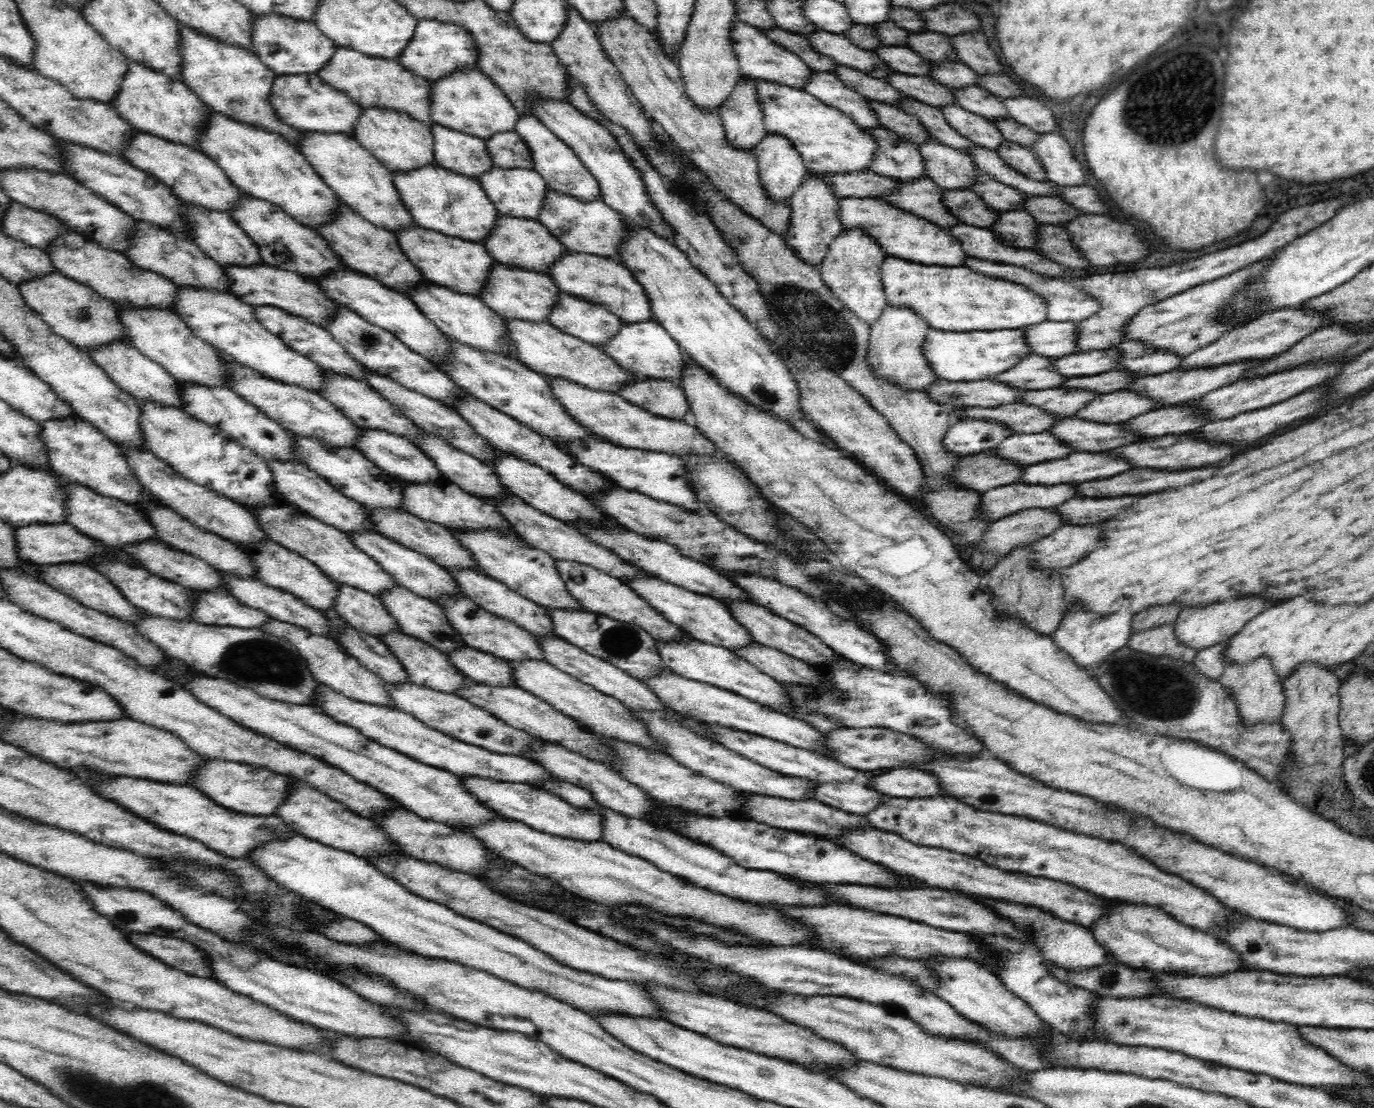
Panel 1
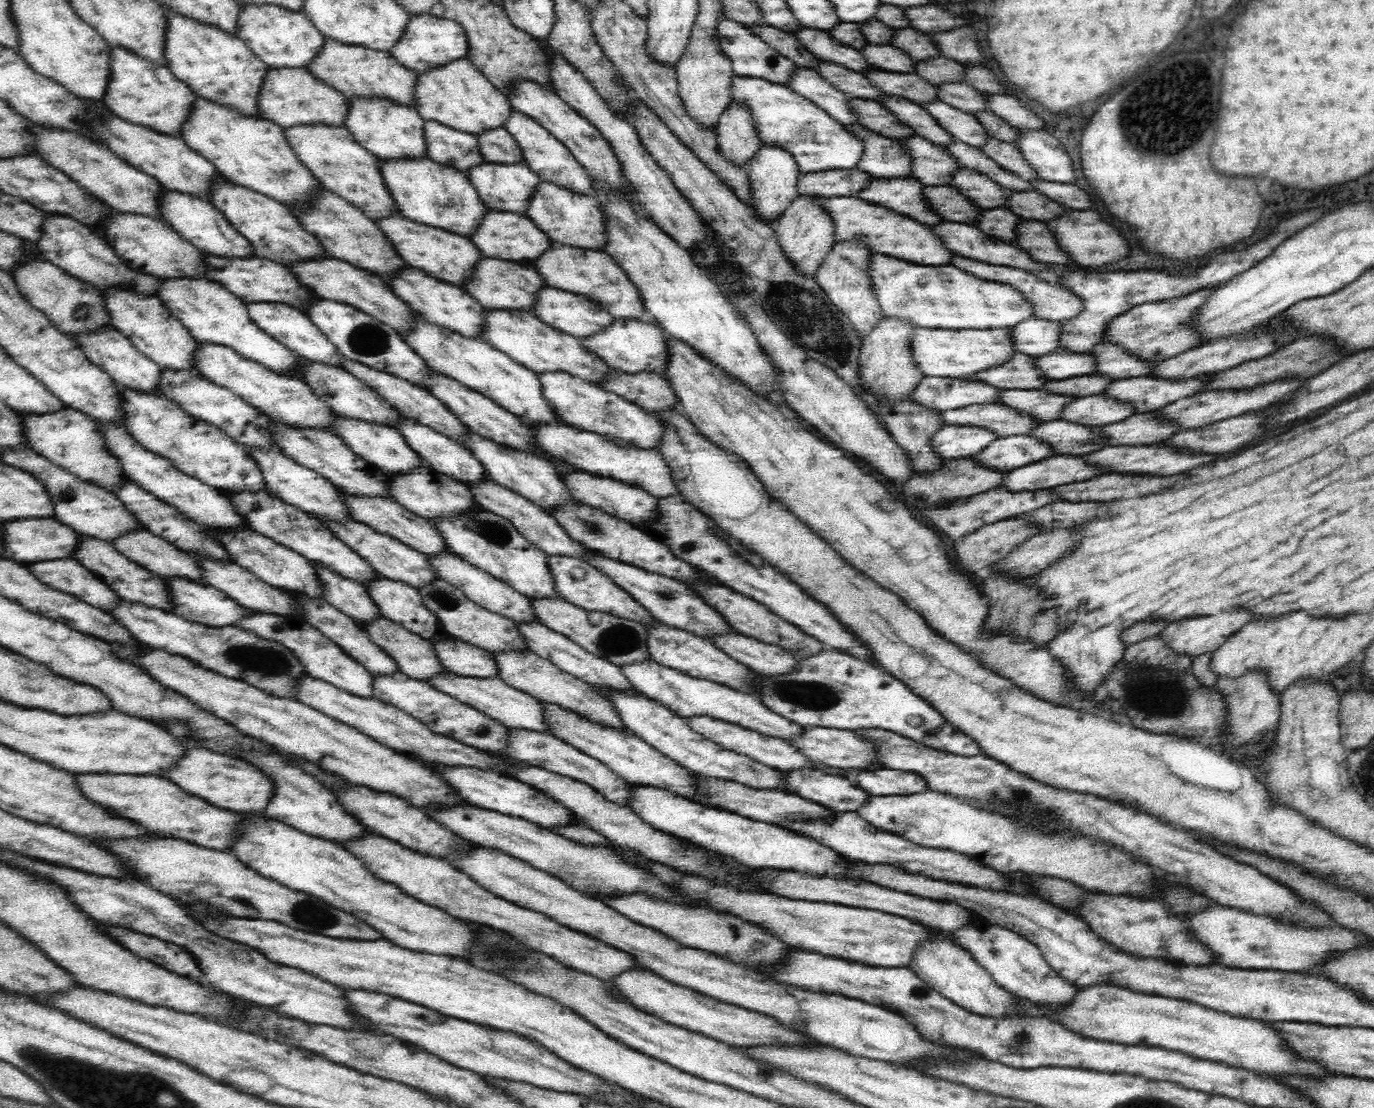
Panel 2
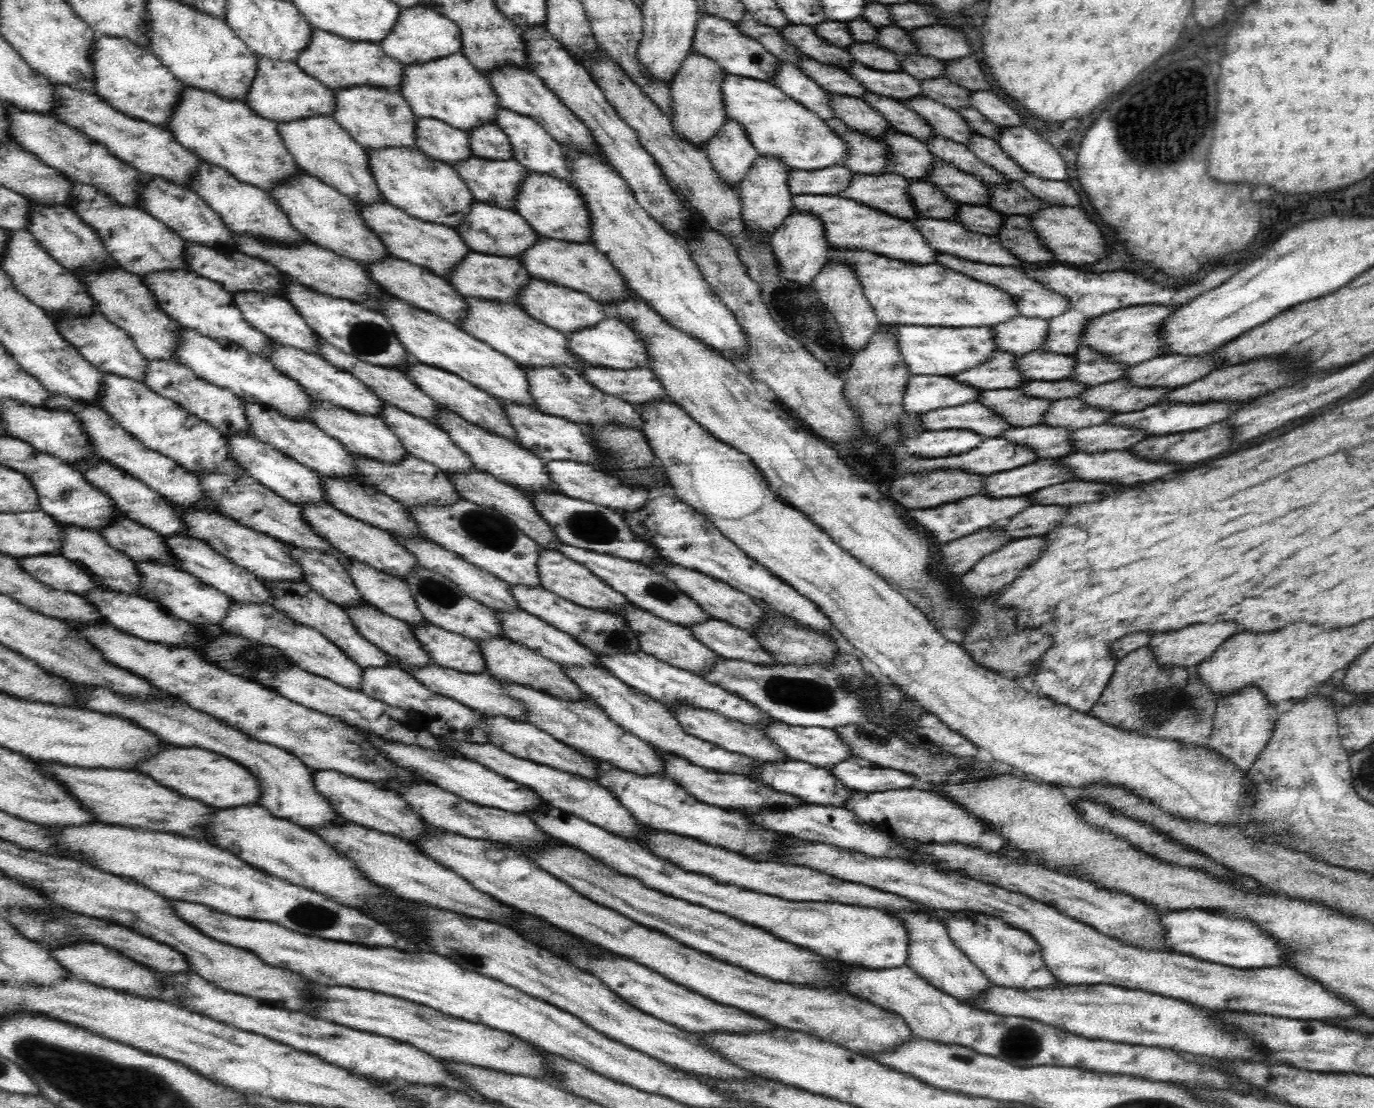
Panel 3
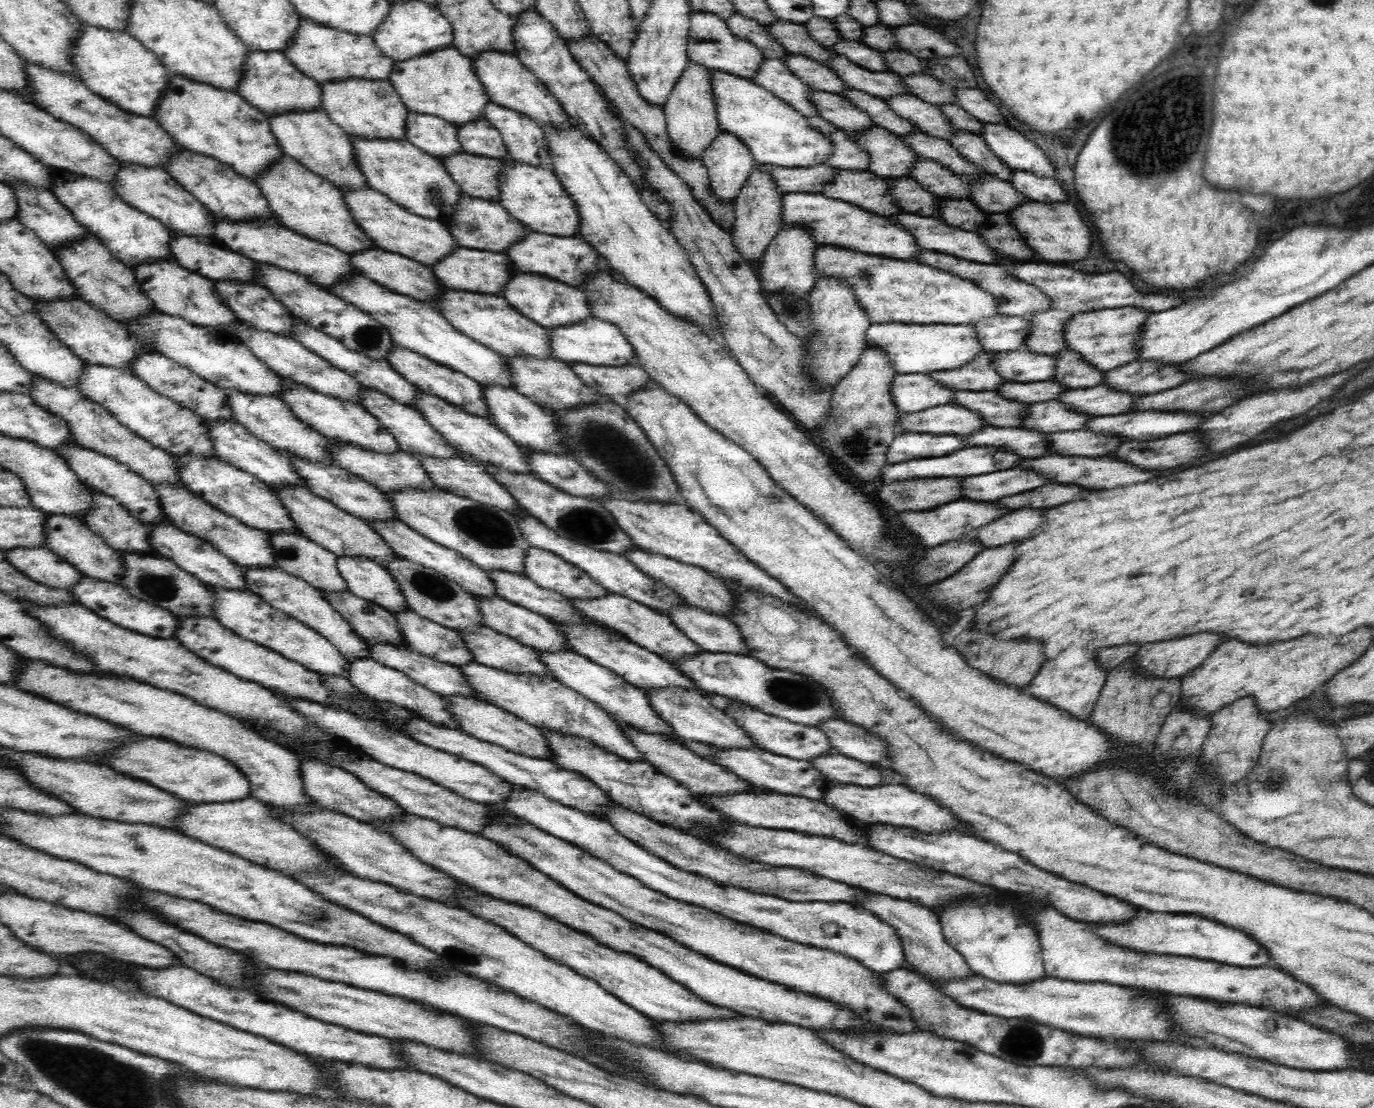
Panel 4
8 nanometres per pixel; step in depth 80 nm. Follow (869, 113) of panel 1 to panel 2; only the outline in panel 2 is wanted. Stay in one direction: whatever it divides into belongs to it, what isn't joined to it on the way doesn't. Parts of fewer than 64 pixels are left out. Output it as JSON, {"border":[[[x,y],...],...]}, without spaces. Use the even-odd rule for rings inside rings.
{"border":[[[799,67],[786,85],[826,111],[838,122],[848,126],[860,124],[850,104],[852,97],[828,83],[815,70]]]}

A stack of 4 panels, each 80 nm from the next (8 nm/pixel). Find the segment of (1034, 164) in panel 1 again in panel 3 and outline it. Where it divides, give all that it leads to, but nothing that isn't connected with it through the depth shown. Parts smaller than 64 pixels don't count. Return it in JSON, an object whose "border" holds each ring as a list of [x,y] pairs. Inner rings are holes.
{"border":[[[976,134],[971,140],[967,141],[966,146],[976,154],[978,159],[990,165],[994,170],[1002,173],[1002,175],[1004,175],[1006,179],[1010,179],[1010,181],[1020,182],[1024,180],[1026,176],[1030,176],[1030,174],[1024,171],[1024,168],[1014,163],[1014,161],[1004,153],[1004,150],[1002,150],[1002,147],[998,145],[996,140]]]}

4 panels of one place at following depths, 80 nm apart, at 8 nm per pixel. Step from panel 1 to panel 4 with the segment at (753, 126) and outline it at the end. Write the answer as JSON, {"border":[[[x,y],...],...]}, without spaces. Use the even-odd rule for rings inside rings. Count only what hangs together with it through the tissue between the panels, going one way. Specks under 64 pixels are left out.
{"border":[[[721,132],[702,156],[715,198],[719,202],[734,203],[757,164],[750,149],[736,135]]]}

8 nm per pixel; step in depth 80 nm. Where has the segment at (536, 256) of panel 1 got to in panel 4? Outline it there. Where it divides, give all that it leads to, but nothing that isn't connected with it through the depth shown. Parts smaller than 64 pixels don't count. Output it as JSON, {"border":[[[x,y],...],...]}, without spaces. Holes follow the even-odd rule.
{"border":[[[464,195],[459,198],[456,212],[447,218],[447,228],[460,247],[505,253],[516,241],[527,236],[526,226],[514,219],[498,202]]]}

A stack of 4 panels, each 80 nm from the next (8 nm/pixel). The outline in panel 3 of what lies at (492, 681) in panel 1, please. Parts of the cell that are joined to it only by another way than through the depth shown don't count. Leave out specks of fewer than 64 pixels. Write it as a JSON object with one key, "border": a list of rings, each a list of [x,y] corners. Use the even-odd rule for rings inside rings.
{"border":[[[431,624],[414,628],[413,632],[435,664],[466,674],[486,674],[482,648],[472,640]]]}

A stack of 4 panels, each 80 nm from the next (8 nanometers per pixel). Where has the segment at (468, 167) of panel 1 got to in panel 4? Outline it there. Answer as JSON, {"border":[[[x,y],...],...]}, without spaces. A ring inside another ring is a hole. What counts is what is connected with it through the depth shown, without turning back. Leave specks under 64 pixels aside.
{"border":[[[408,112],[406,139],[436,159],[463,153],[457,128],[439,116]]]}

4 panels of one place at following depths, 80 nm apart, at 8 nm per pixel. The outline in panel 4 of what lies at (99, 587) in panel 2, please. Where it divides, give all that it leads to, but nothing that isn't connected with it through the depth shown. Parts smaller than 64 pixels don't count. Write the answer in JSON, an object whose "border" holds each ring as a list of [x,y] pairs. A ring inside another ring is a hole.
{"border":[[[48,546],[33,549],[9,549],[4,552],[8,562],[20,572],[29,576],[34,582],[60,590],[70,590],[80,577],[84,576],[73,564],[66,562],[61,556],[52,552]]]}

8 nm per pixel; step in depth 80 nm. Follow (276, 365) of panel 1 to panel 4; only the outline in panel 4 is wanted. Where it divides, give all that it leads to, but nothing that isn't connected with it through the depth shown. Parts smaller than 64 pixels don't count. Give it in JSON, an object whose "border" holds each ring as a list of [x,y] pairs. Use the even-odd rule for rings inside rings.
{"border":[[[176,260],[144,261],[132,267],[139,288],[146,293],[147,299],[154,303],[155,309],[169,313],[173,317],[182,317],[195,325],[210,329],[212,332],[231,334],[231,325],[239,318],[234,311],[220,299],[215,284],[198,273],[182,268]]]}

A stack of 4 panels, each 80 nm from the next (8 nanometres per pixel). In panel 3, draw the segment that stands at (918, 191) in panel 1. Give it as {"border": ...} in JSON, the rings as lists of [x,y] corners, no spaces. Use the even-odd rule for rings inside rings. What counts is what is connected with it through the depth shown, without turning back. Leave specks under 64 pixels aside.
{"border":[[[891,173],[882,176],[858,175],[839,195],[866,204],[866,207],[876,211],[888,213],[892,217],[918,222],[924,220],[924,217],[920,216],[909,196],[912,183],[900,175]]]}

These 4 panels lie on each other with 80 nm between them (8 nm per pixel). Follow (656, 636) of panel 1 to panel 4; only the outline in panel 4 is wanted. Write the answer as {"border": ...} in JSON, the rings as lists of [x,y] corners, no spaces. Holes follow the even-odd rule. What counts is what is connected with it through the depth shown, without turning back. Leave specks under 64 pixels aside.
{"border":[[[530,547],[524,553],[524,571],[530,580],[570,600],[590,600],[608,593],[586,571],[562,560],[553,552]]]}

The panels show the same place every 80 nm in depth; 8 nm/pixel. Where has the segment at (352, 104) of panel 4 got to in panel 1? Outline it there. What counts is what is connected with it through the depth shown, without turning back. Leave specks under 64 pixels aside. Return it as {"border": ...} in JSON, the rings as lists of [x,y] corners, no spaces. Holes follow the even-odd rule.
{"border":[[[380,107],[363,109],[355,124],[354,137],[392,173],[409,173],[415,168],[437,166],[431,128],[406,112]]]}

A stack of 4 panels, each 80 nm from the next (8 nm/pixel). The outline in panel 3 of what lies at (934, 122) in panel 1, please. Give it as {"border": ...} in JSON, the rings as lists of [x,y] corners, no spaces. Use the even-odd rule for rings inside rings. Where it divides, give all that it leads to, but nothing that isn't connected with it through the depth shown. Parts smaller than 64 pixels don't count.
{"border":[[[866,93],[862,99],[871,104],[876,112],[881,112],[896,131],[912,135],[924,143],[938,137],[924,118],[908,108],[903,101],[874,93]]]}

